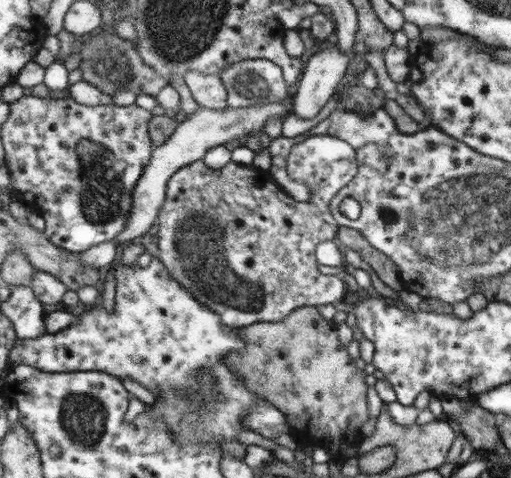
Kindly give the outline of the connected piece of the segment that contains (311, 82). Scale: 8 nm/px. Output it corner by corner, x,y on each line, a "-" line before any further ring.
337,47
323,49
313,54
299,81
297,94
293,98
293,111
299,118
315,118
325,104
336,94
345,71
355,54
347,55

